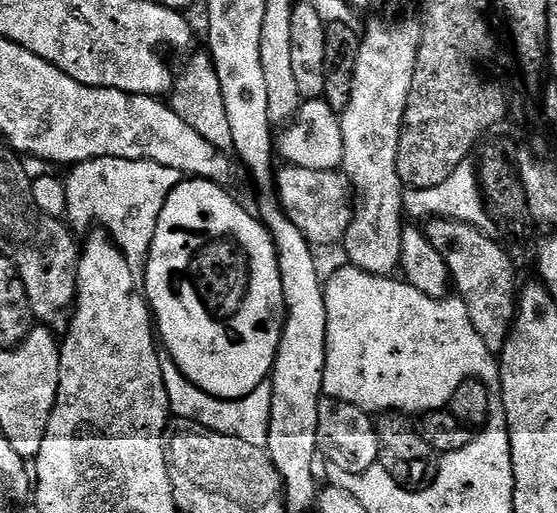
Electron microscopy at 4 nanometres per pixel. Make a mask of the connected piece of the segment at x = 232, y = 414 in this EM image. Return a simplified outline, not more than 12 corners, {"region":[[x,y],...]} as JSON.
{"region":[[162,356],[171,413],[266,448],[270,380],[239,400],[200,390]]}

